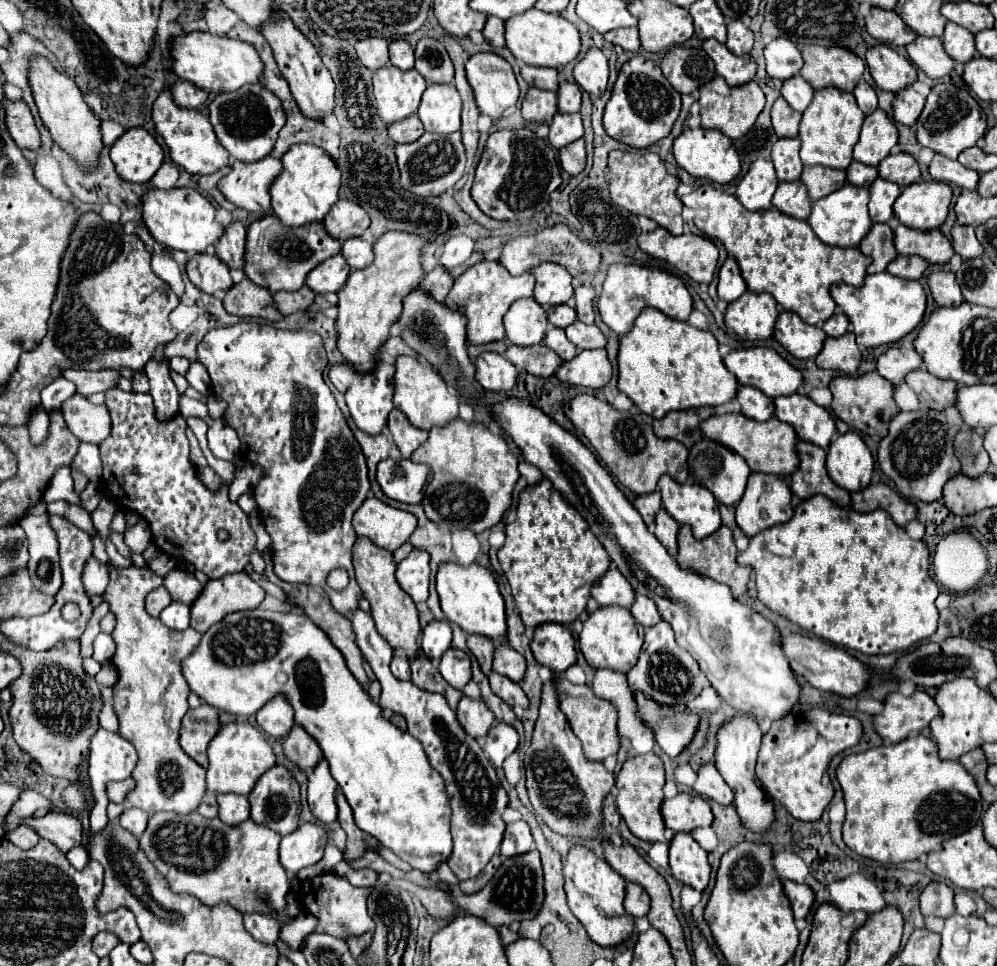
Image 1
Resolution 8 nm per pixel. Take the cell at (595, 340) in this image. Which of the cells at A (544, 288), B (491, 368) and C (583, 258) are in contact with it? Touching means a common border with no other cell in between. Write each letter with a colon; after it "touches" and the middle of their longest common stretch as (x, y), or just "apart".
A: apart
B: apart
C: apart

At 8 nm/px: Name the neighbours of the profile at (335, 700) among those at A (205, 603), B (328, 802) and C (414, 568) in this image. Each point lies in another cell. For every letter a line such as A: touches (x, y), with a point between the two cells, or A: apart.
A: touches (230, 613)
B: touches (330, 771)
C: apart

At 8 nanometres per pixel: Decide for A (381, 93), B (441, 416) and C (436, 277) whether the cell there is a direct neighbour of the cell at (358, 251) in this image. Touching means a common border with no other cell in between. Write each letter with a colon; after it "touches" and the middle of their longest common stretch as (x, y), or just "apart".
A: apart
B: apart
C: apart

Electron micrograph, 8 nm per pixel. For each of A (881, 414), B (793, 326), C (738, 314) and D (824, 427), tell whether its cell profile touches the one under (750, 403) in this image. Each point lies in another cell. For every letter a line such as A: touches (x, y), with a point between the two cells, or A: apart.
A: apart
B: apart
C: apart
D: touches (774, 407)

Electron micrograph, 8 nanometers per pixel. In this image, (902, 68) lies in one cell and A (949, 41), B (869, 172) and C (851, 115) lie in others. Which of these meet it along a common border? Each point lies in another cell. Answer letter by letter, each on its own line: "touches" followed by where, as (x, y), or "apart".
A: apart
B: apart
C: apart

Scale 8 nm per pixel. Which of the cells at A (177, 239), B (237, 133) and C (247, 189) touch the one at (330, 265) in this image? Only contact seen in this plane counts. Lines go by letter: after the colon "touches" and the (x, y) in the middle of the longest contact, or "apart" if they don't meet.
A: apart
B: apart
C: apart

